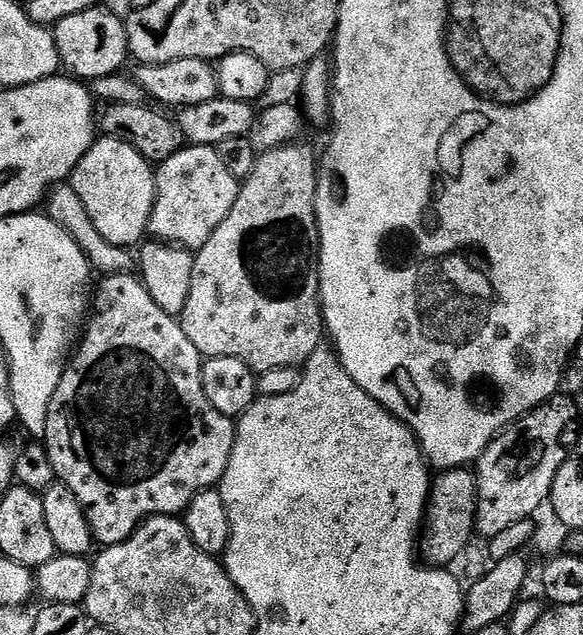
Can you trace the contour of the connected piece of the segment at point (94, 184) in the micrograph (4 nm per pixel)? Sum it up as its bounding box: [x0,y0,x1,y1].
[69,139,155,250]

